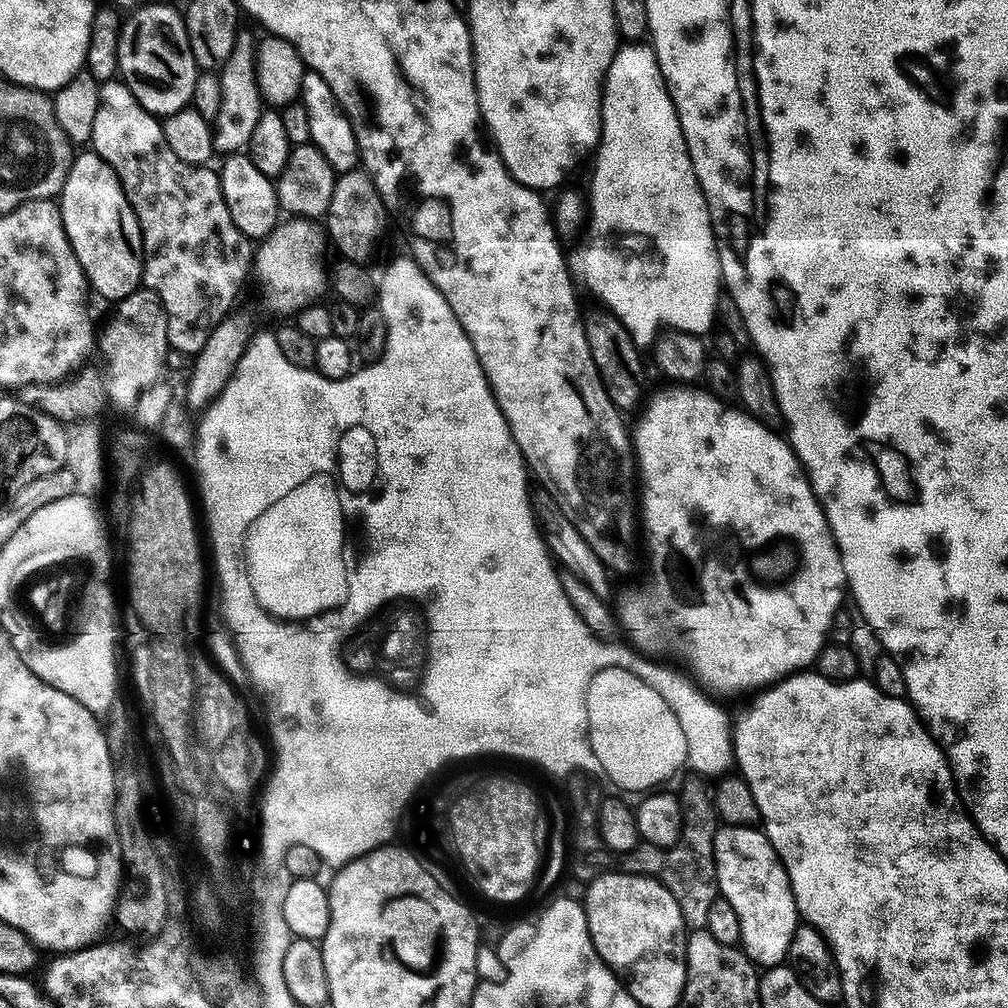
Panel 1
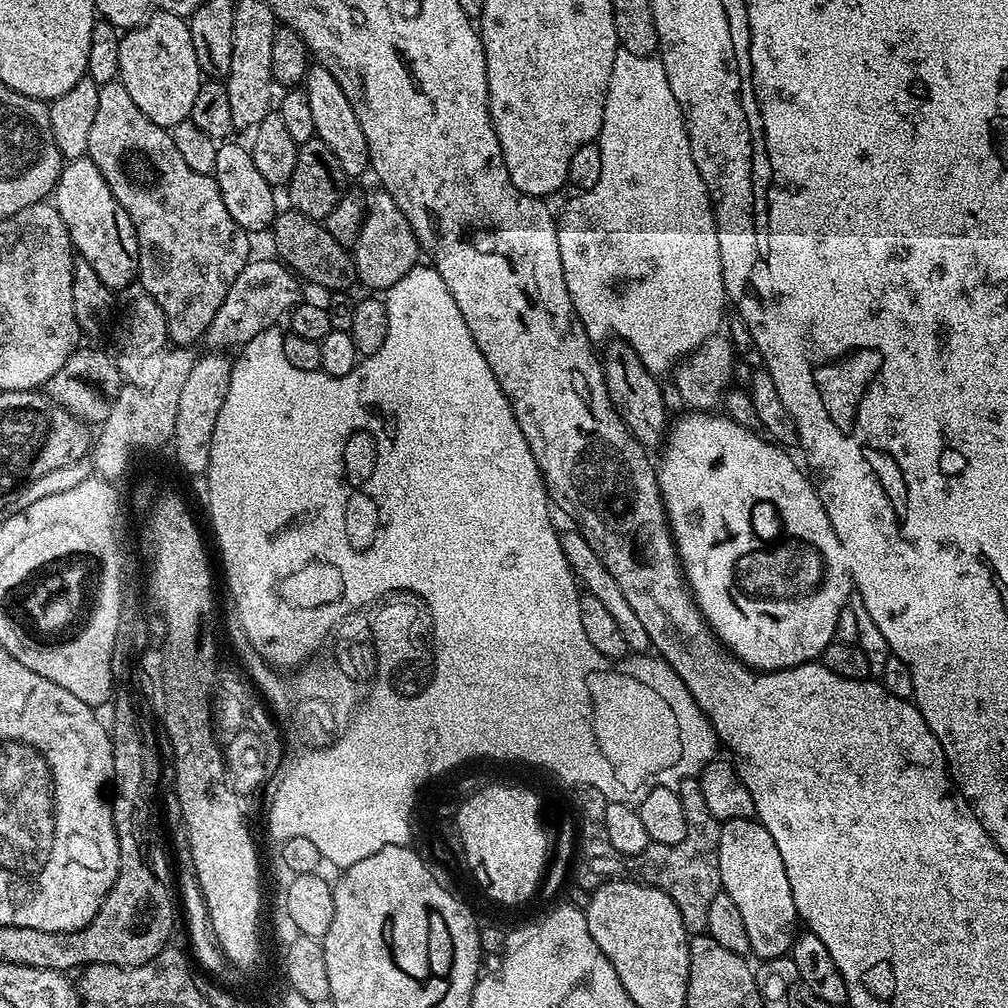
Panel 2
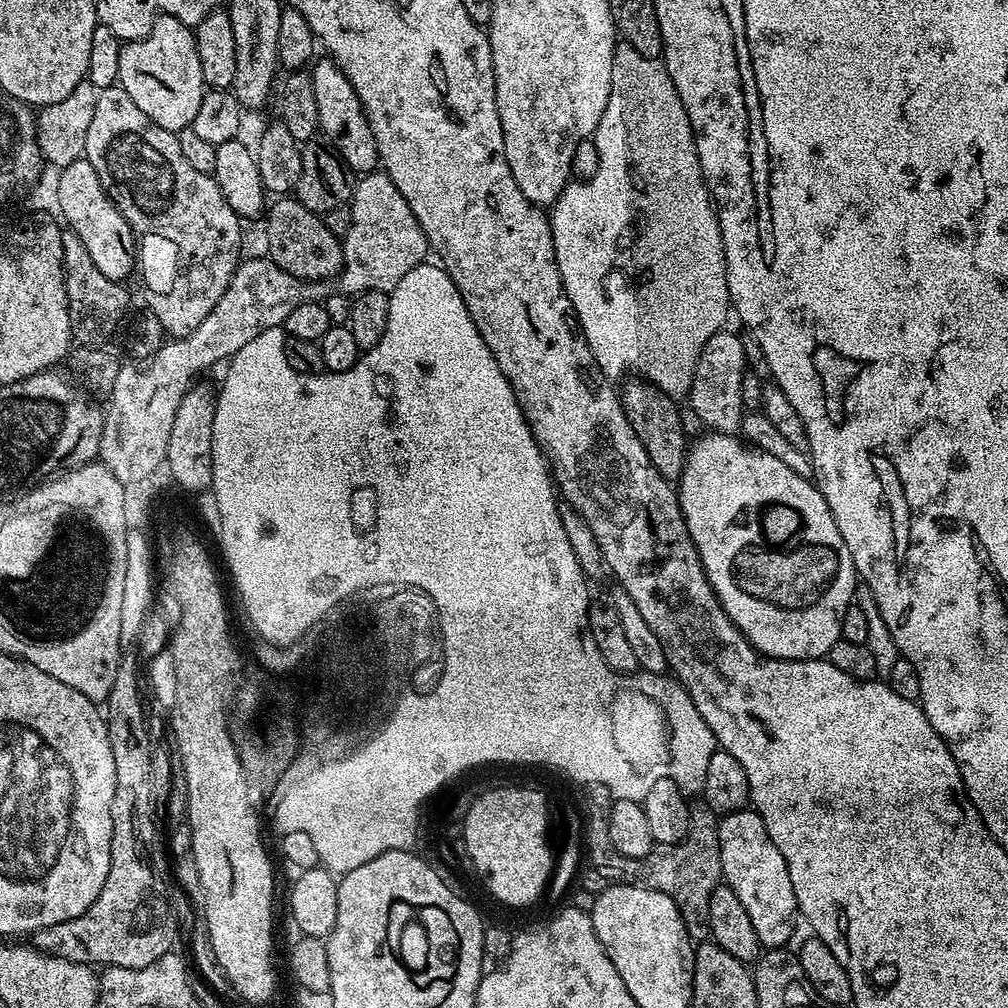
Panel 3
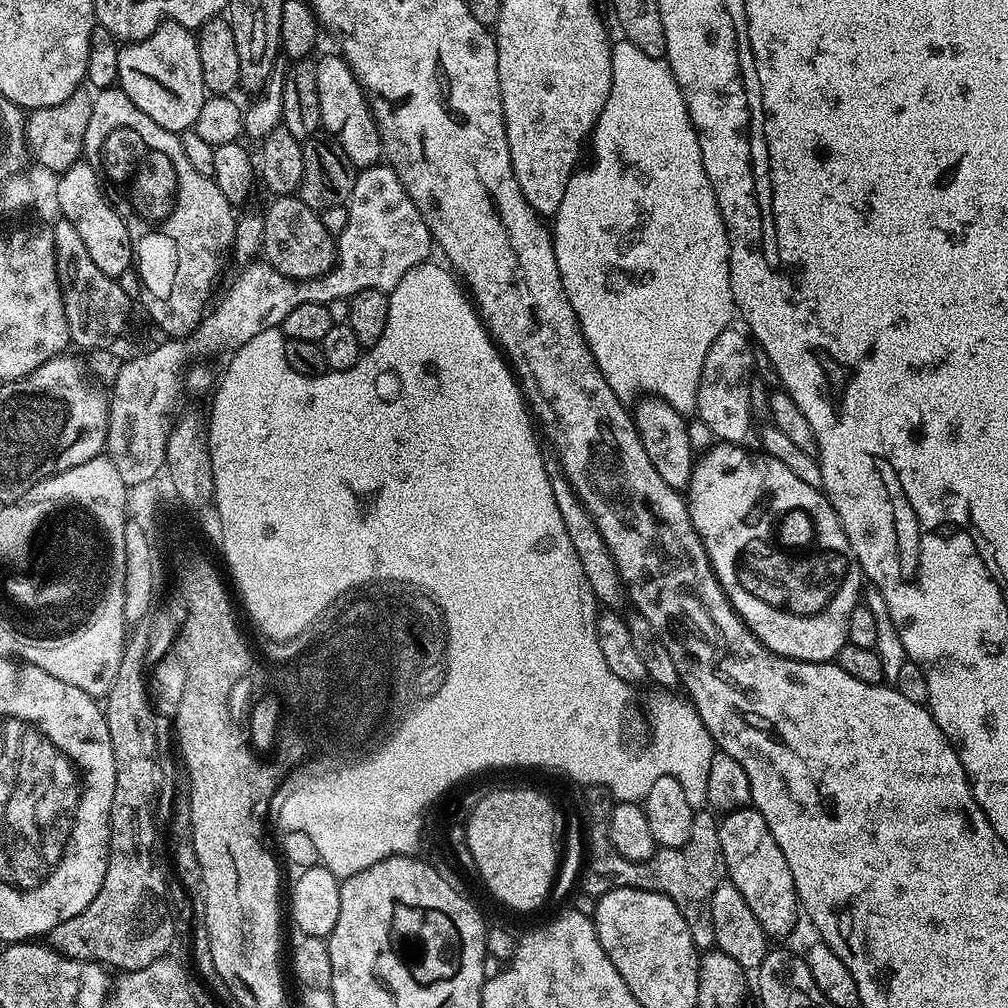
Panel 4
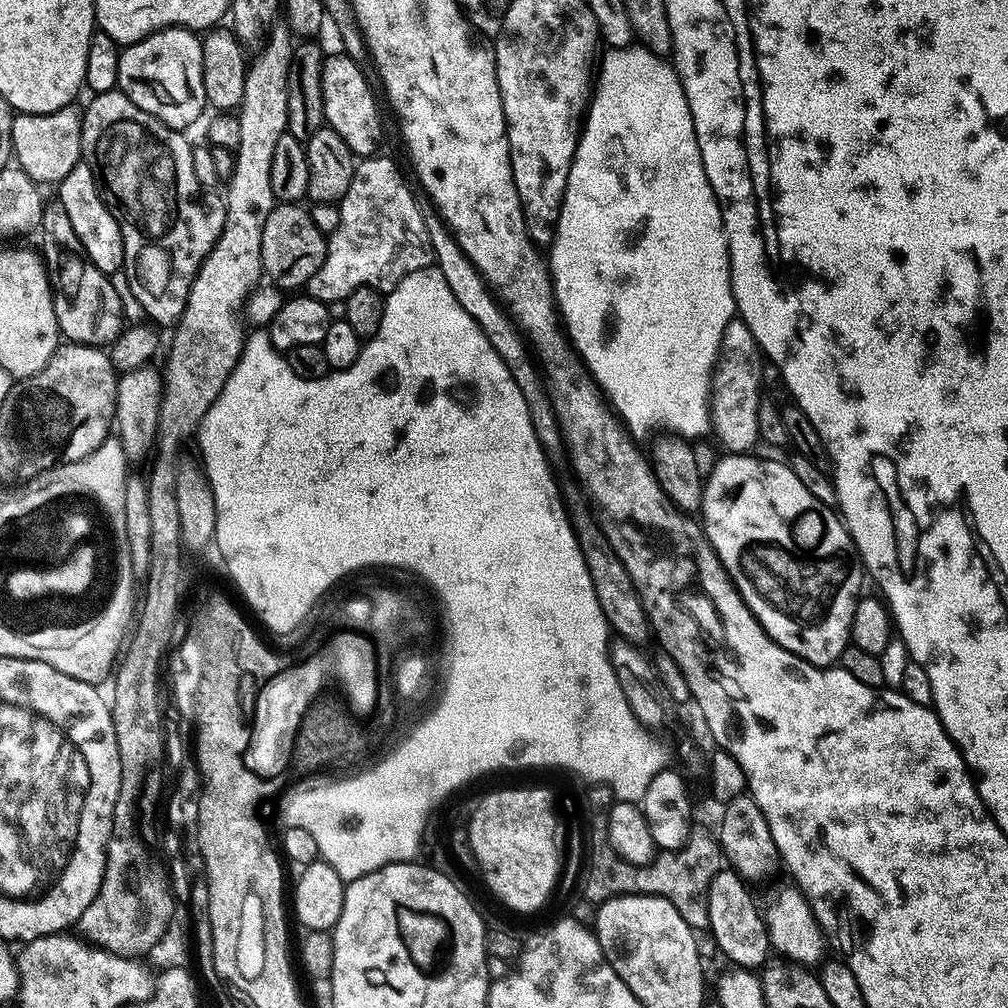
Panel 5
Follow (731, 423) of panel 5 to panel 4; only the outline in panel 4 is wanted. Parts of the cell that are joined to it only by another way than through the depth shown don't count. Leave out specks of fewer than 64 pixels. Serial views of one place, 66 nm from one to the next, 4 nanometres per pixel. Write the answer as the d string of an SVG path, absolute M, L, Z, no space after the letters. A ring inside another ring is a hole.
M729 326L722 330L722 334L718 334L718 338L714 338L714 346L710 346L706 362L702 362L702 378L698 382L695 411L701 422L716 435L717 441L738 445L745 443L744 439L754 425L750 410L750 386L754 379L752 371L756 368L757 352L753 341L741 332L736 326Z

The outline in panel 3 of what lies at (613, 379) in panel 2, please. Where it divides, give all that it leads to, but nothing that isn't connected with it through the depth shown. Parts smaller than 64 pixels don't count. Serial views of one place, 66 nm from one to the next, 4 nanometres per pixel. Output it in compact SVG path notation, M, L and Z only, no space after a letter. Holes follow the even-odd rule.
M632 378L628 382L624 392L622 388L619 393L619 398L630 426L634 426L638 442L642 442L650 462L658 470L658 474L662 474L664 480L679 481L684 469L684 459L688 457L690 440L689 437L684 437L684 424L680 421L679 410L676 409L677 401L643 378Z

